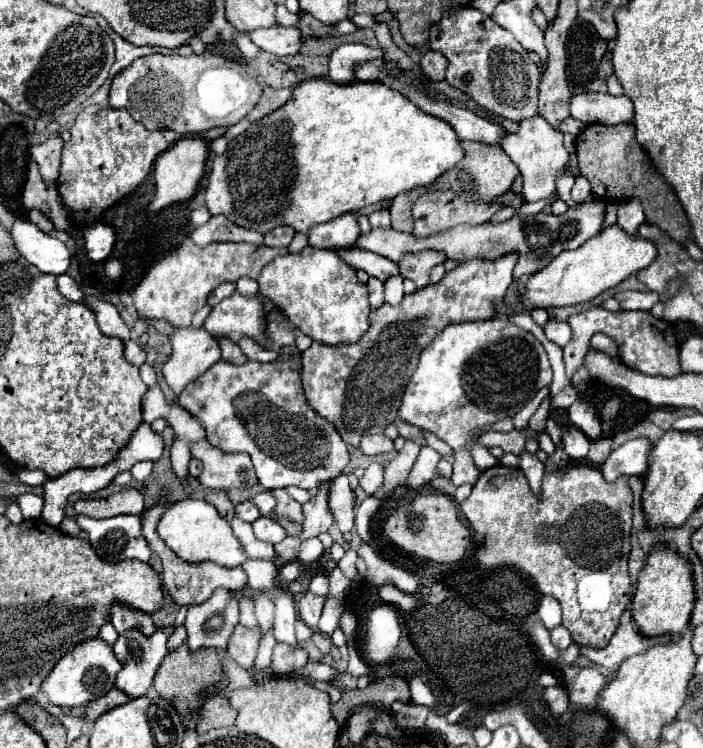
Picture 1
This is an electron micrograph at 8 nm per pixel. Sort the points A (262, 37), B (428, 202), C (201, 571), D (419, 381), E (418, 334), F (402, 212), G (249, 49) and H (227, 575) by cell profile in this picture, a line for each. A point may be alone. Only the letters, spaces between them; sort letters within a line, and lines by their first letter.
A
B
C H
D
E
F
G

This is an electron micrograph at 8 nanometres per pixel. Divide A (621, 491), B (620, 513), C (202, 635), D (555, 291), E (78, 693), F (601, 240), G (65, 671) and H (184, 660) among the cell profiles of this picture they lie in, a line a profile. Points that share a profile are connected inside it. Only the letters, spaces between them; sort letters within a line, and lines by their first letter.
A B
C
D F
E G
H

